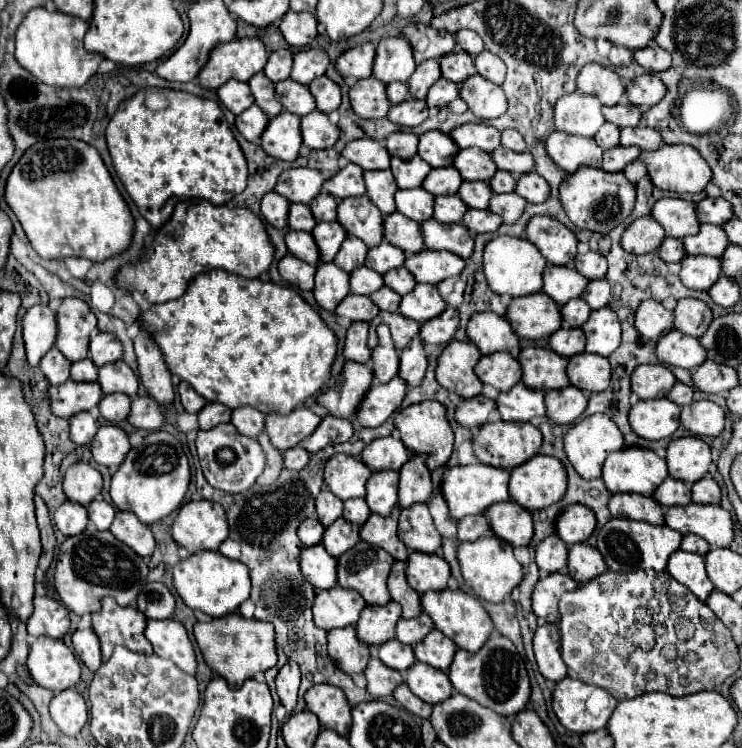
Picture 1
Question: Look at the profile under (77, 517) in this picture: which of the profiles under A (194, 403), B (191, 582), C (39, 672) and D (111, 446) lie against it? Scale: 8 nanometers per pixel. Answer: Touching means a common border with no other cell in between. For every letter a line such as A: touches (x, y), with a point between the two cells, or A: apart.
A: apart
B: apart
C: apart
D: apart

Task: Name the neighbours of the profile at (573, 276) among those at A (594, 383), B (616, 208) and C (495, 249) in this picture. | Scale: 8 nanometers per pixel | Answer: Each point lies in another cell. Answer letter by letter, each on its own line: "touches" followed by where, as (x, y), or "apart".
A: apart
B: apart
C: touches (542, 277)

